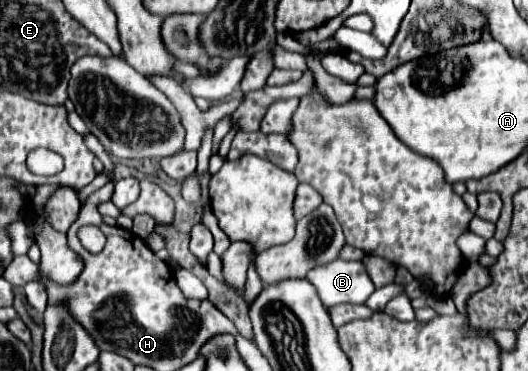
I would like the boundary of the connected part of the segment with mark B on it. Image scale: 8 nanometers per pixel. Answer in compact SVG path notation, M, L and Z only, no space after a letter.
M336 259L314 267L308 271L308 281L318 289L326 307L338 303L366 303L374 291L374 283L370 281L362 261Z

